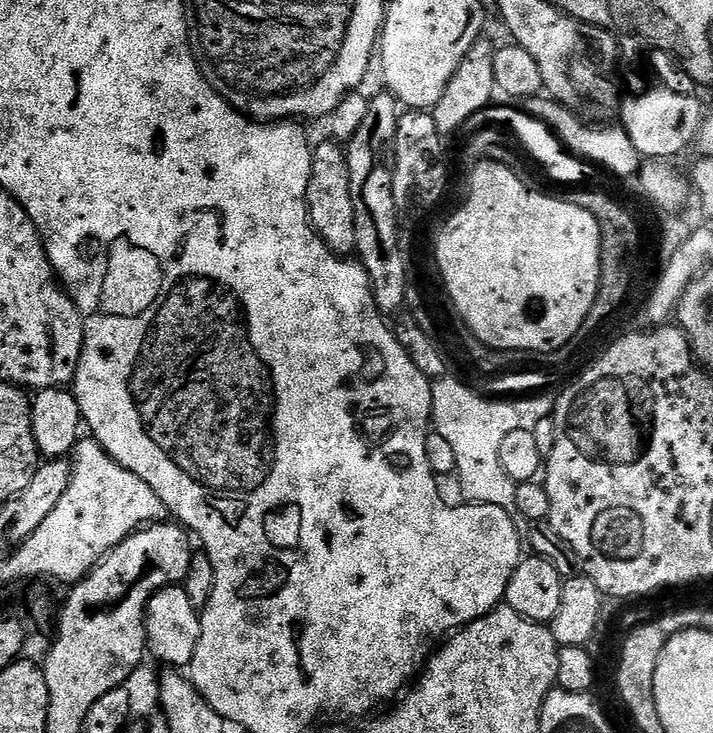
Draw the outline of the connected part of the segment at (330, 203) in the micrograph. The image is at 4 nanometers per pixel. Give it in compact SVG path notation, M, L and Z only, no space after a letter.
M339 143L315 145L310 166L308 183L308 221L320 235L320 240L331 252L345 258L356 250L356 219L354 218L354 198L350 194L350 170L348 153Z

